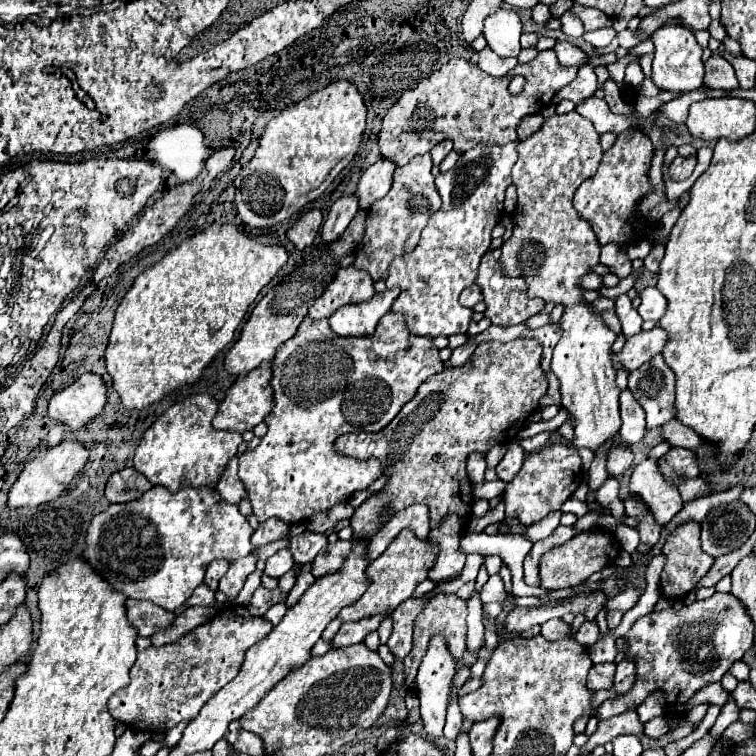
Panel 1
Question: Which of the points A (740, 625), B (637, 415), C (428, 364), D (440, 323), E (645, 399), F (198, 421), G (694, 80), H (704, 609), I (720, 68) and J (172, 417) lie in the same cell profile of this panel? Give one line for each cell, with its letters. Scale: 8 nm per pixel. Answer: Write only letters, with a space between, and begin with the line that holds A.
A H
B
C
D
E
F J
G
I

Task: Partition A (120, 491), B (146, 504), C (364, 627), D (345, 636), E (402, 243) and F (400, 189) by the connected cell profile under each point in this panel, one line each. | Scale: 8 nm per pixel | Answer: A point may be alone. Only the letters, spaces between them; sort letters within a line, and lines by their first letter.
A
B
C D
E F

